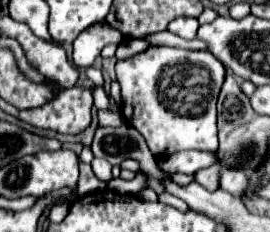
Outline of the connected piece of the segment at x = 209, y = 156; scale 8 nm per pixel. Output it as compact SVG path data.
M184 150L184 152L176 152L176 154L168 155L159 161L162 170L172 174L184 172L184 174L194 174L200 168L208 168L216 162L214 152L194 152L194 150Z

